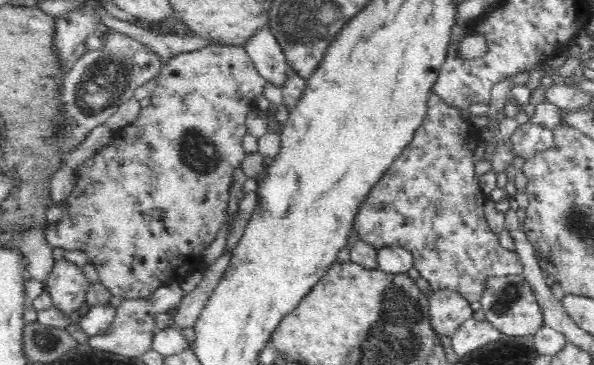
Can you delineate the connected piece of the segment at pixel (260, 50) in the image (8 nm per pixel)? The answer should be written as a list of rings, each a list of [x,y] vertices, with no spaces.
[[[268,23],[262,25],[262,28],[246,41],[245,49],[264,79],[280,87],[284,84],[287,77],[287,60]]]

